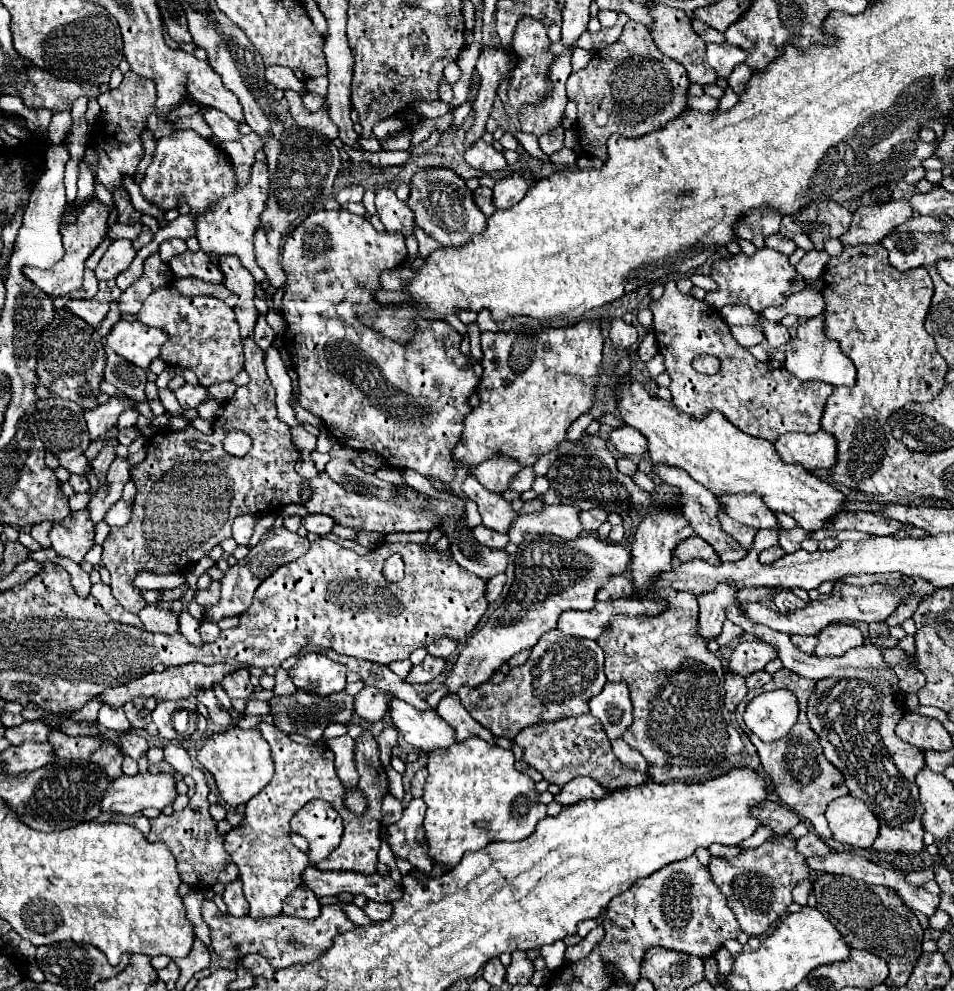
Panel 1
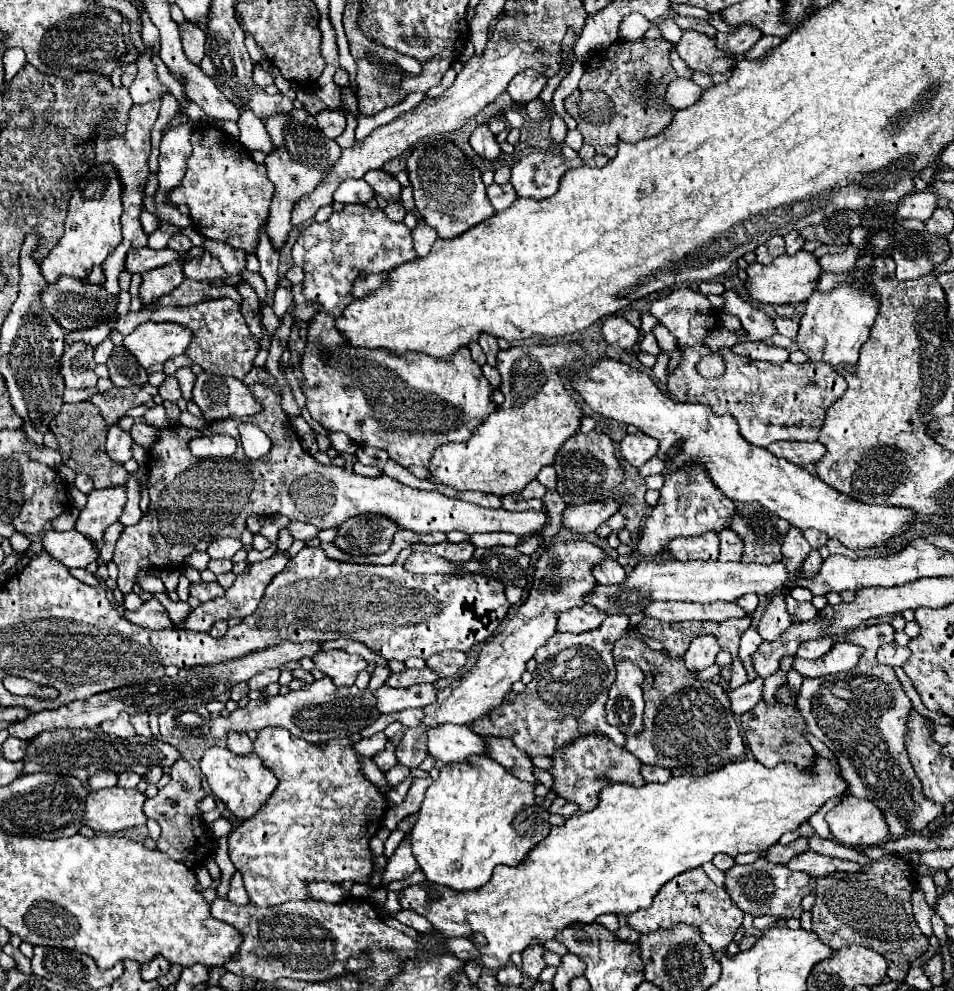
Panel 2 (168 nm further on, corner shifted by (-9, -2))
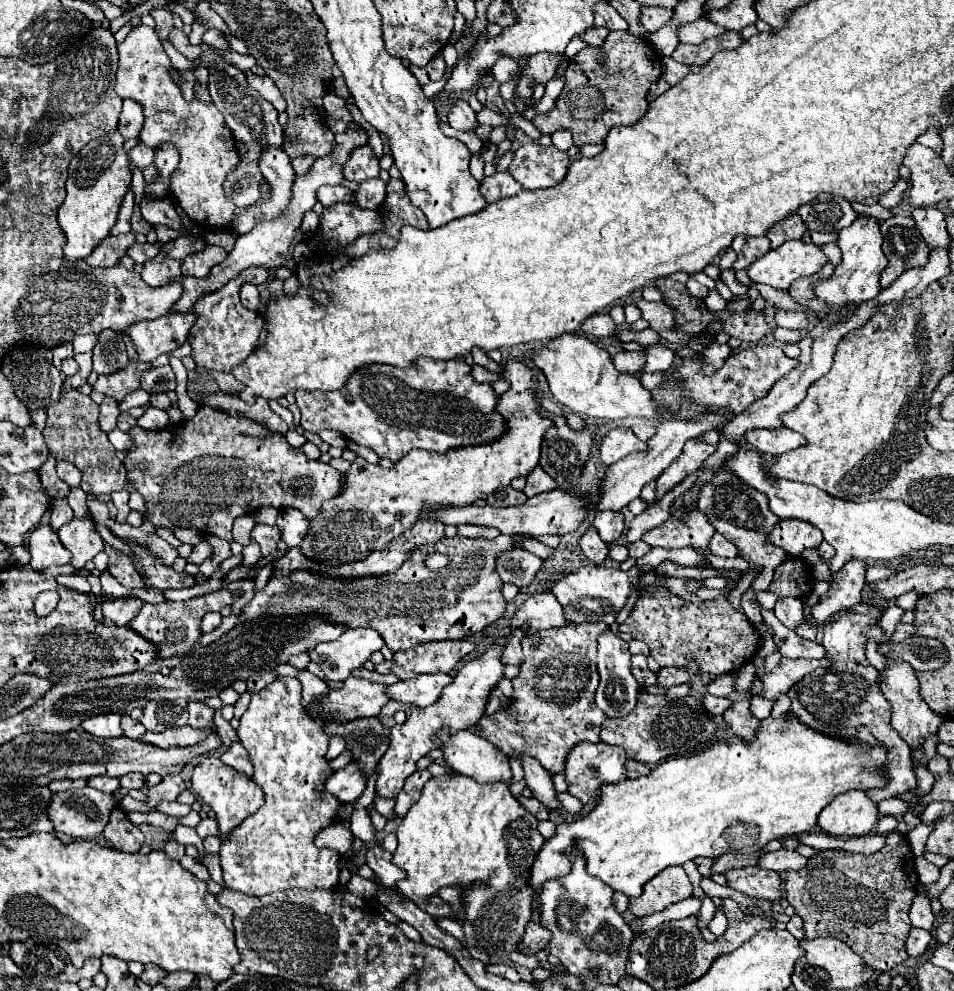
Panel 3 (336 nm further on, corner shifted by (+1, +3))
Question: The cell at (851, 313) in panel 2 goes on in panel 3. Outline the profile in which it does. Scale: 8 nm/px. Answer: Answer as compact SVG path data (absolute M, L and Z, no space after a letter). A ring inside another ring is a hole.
M857 217L849 227L839 231L837 245L843 251L841 265L835 269L835 273L829 279L815 283L815 295L827 301L829 305L833 305L833 311L843 309L847 305L859 305L879 295L881 291L879 275L887 265L887 259L881 251L883 237L879 231L879 221L875 217Z

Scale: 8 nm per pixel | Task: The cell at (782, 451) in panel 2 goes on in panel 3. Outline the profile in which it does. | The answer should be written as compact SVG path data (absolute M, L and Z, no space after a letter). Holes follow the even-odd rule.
M779 427L773 431L765 431L765 429L747 431L745 439L761 455L781 455L781 453L793 451L805 443L803 435L787 431L785 427Z

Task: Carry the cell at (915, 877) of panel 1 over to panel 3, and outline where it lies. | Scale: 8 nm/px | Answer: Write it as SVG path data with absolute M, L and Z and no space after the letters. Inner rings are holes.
M911 929L907 941L905 941L905 949L909 957L919 957L925 953L927 943L931 941L931 933L925 929Z

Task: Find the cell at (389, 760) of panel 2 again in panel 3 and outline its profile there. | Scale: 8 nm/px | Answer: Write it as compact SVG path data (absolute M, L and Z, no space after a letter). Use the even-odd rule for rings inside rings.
M349 763L341 771L332 774L325 782L325 790L341 803L353 803L365 791L365 779L355 763Z

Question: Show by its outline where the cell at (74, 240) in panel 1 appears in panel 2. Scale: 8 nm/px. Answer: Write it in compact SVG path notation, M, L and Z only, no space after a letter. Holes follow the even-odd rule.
M103 164L99 168L91 168L79 180L65 218L65 234L49 256L41 262L41 274L49 284L55 284L59 276L73 276L77 280L85 280L91 274L95 264L101 264L109 250L113 250L121 242L121 184L117 172L111 164Z

